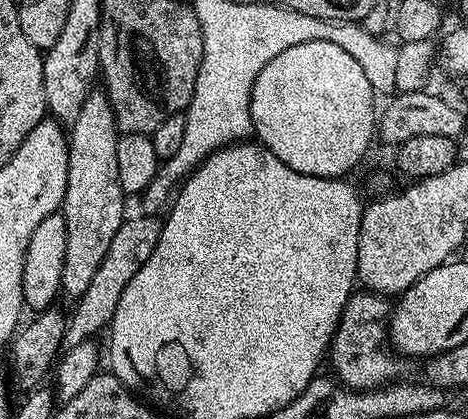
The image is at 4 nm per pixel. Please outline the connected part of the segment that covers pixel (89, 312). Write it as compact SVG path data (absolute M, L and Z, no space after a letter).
M137 214L138 216L127 217L118 231L114 234L113 240L104 260L99 264L98 271L90 280L90 285L82 297L75 303L74 316L67 319L63 332L63 351L74 348L93 339L101 329L101 332L111 325L114 312L117 310L118 302L127 284L134 278L134 273L142 268L142 265L150 258L151 252L157 246L158 236L161 235L163 223L157 215Z

